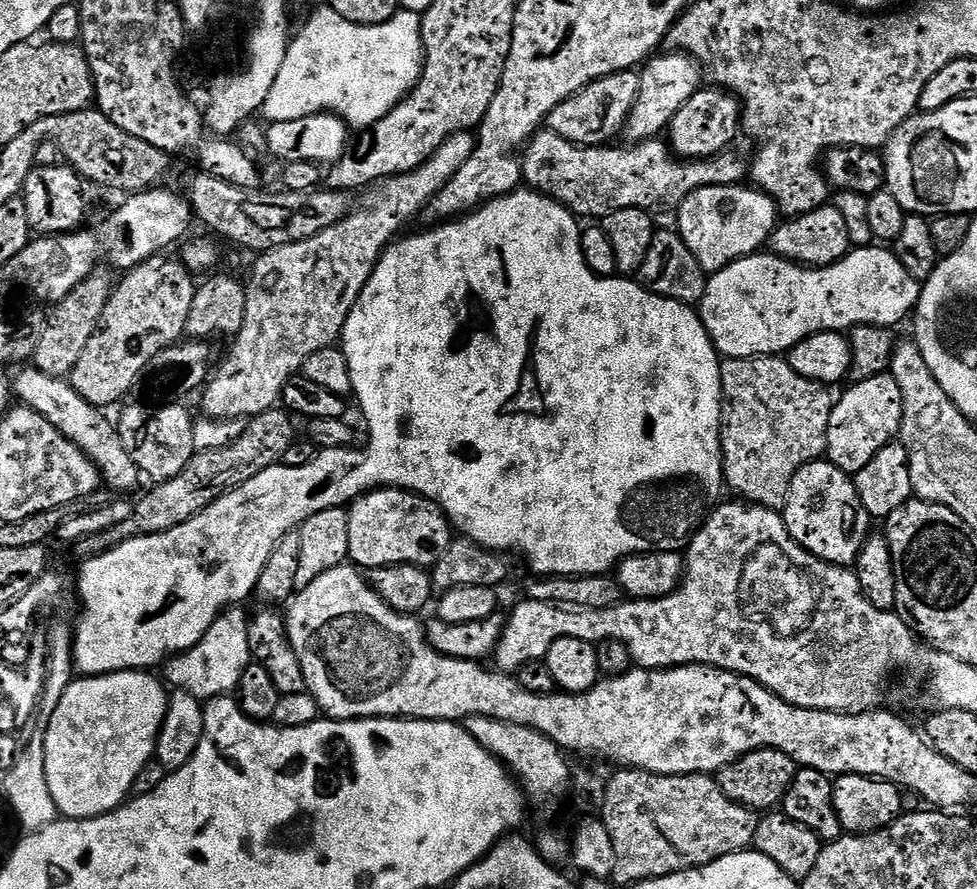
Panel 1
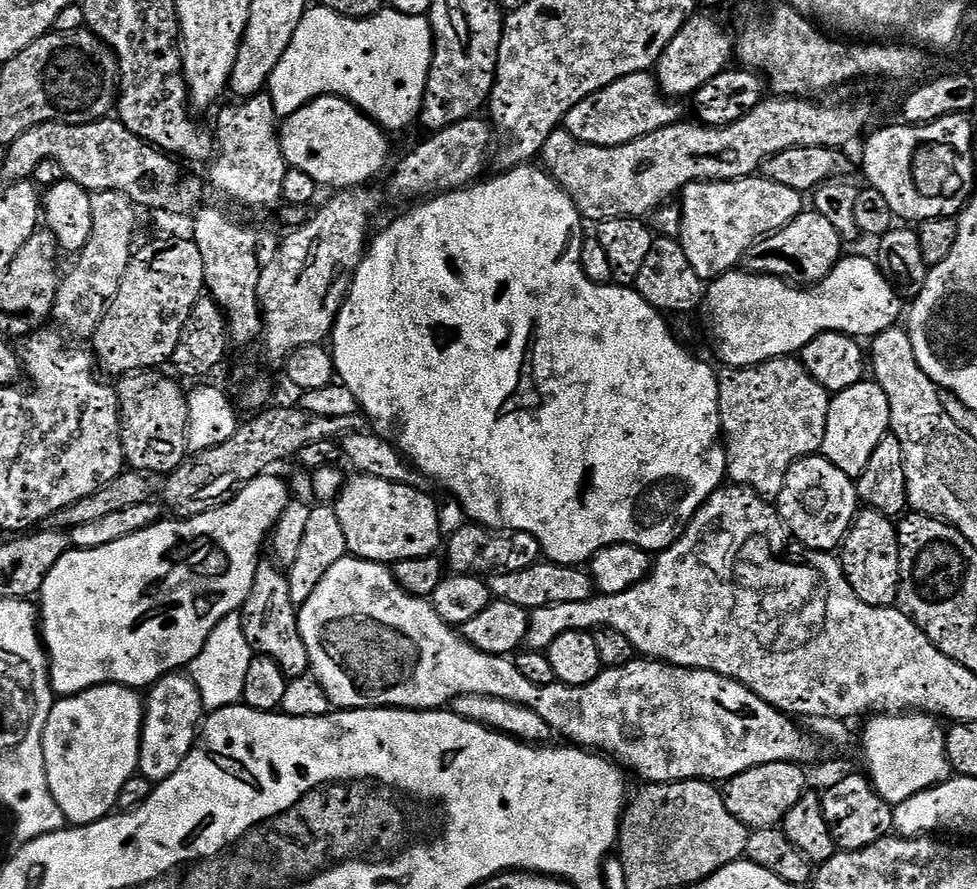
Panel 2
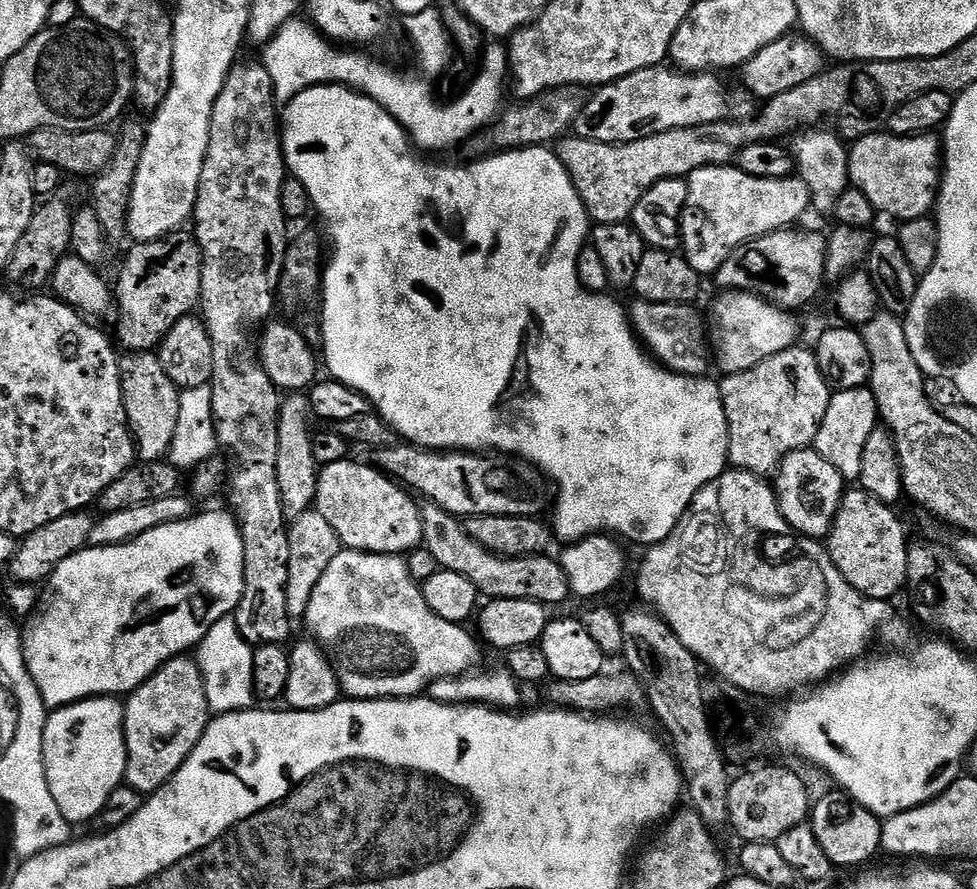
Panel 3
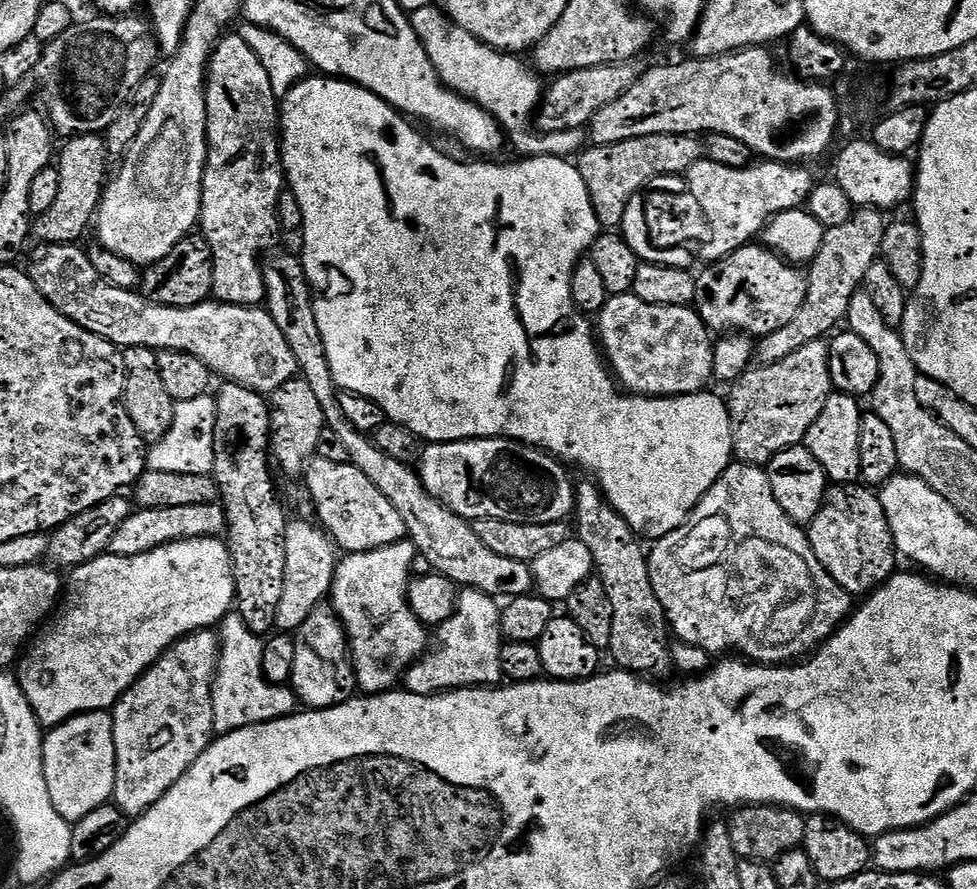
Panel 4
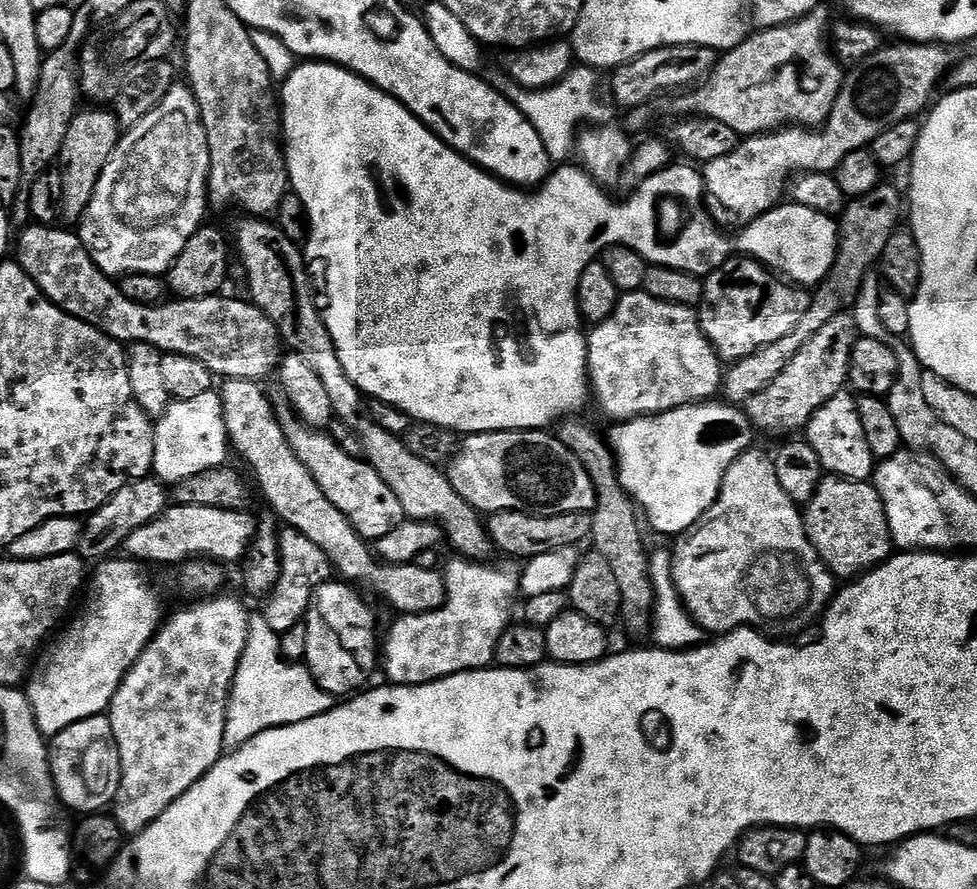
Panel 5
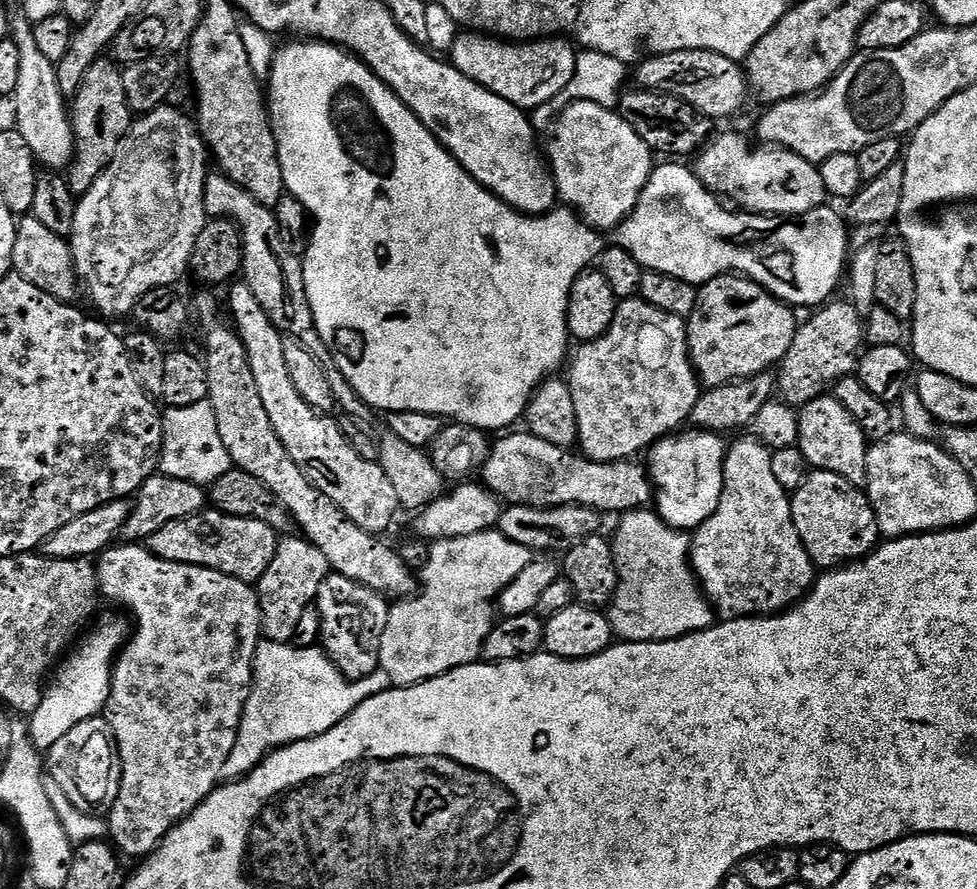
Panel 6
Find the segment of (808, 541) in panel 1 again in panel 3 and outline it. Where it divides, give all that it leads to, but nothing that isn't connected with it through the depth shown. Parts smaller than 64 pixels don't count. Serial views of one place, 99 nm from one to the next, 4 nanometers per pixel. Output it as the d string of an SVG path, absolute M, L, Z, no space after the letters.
M811 447L792 452L781 462L774 476L774 487L776 490L776 501L780 503L782 514L788 525L799 532L801 536L823 541L832 530L832 524L838 515L841 500L846 493L846 482Z

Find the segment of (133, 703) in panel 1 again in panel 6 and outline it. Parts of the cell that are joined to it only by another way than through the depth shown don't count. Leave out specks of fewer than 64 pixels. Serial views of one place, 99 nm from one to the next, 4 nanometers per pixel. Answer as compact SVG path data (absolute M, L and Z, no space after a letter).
M93 718L74 726L70 734L58 738L54 746L47 749L46 768L51 776L58 780L66 790L70 802L88 813L107 814L118 798L122 766L116 747L116 737L107 719Z

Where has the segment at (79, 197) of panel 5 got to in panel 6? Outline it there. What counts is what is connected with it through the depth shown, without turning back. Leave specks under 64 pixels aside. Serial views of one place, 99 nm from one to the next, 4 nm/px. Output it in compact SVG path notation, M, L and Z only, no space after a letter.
M101 58L90 66L90 70L86 70L86 78L82 78L80 89L70 100L70 119L76 150L72 153L72 163L66 169L66 179L79 198L88 193L108 163L119 154L134 127L134 109L128 104L124 72L115 59Z

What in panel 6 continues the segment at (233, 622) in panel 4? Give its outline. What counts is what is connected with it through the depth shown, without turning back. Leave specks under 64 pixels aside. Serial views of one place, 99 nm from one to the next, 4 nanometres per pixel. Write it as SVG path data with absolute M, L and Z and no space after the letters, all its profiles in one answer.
M267 638L261 639L256 647L252 683L236 745L224 767L224 776L232 782L256 769L269 752L326 734L326 730L338 726L366 698L393 687L383 670L361 680L350 680L340 673L323 647L301 648L292 642L279 644Z

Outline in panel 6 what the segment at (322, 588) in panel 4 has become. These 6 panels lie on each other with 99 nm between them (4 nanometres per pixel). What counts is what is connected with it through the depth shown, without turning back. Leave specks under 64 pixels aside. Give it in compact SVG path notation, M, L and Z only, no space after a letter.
M296 534L285 535L276 545L274 562L270 562L266 574L258 581L263 635L279 644L295 641L302 614L314 603L322 582L329 575L328 559L318 546Z

